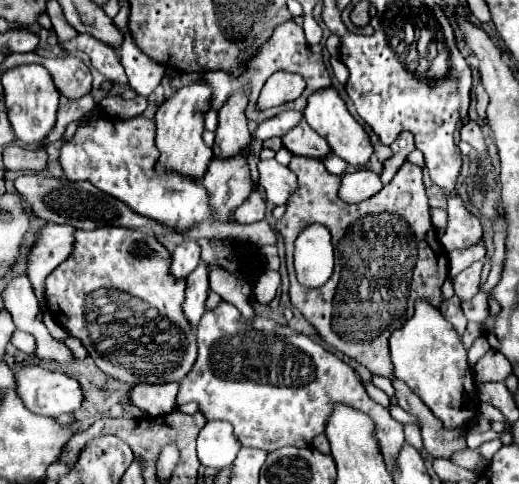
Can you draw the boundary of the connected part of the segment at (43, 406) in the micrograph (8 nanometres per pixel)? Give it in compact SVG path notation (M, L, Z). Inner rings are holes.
M25 366L17 372L17 394L31 412L53 418L73 414L83 402L83 392L75 378L41 366Z

